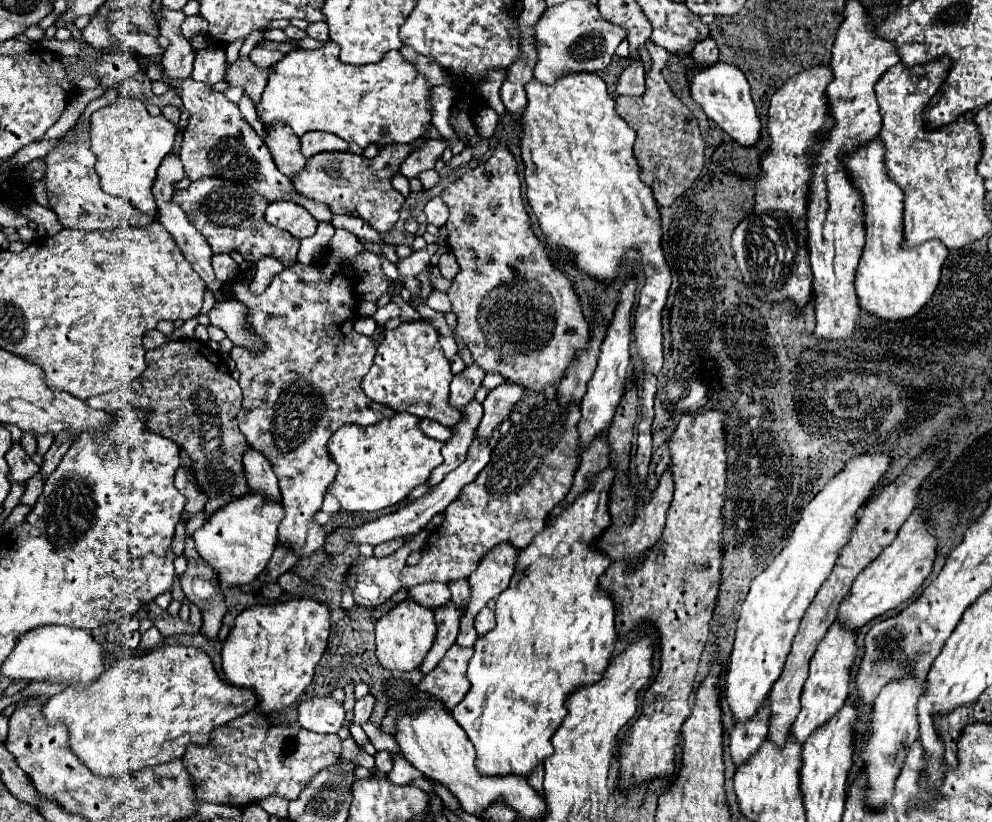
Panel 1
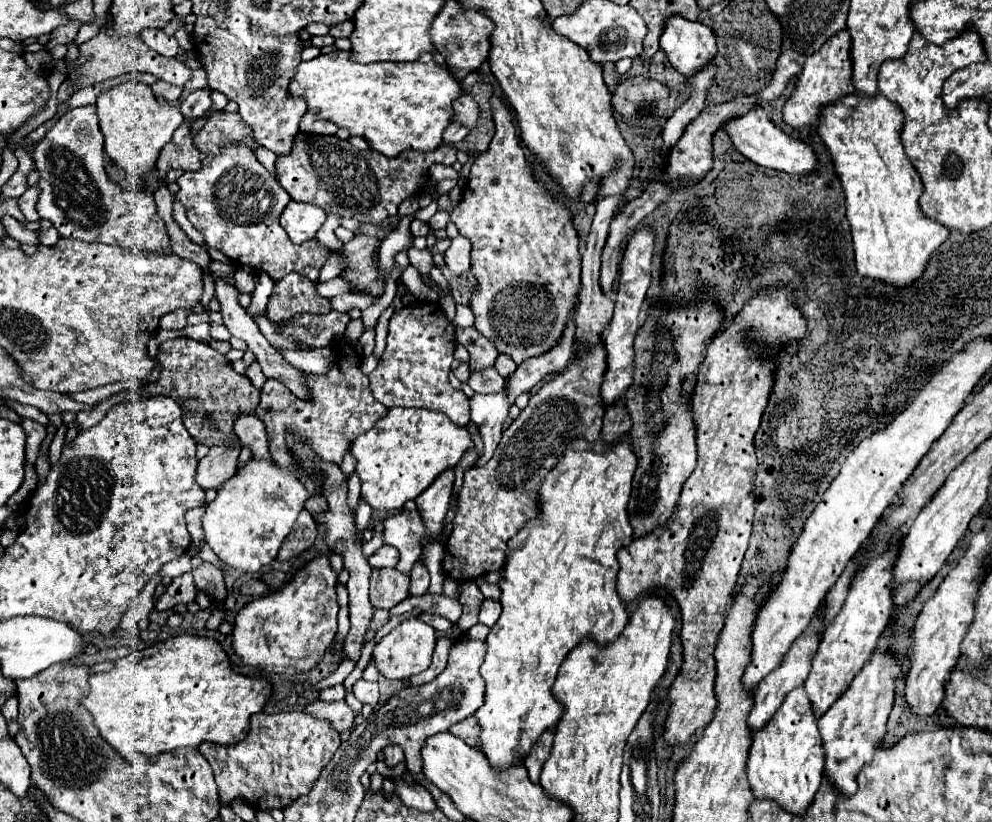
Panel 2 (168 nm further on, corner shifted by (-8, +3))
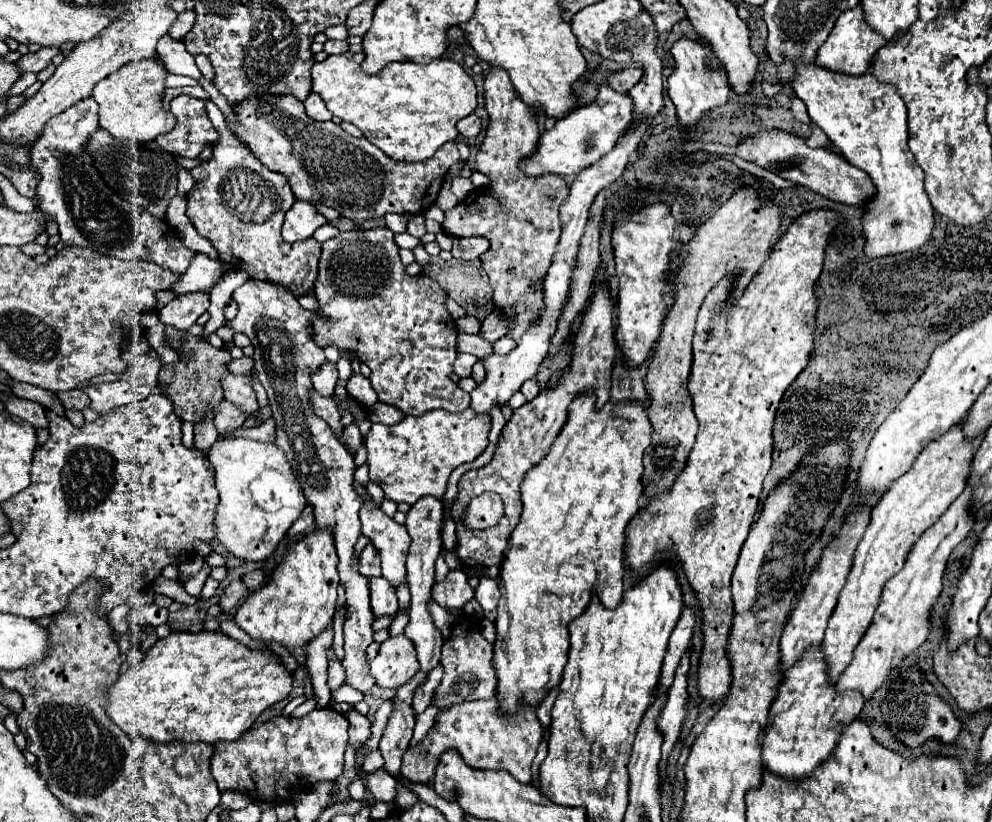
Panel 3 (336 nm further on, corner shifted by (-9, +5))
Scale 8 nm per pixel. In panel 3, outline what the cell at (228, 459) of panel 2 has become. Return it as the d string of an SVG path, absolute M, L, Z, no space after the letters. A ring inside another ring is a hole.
M224 401L222 407L218 407L218 415L214 417L218 439L230 437L236 429L240 429L244 425L244 421L246 421L246 415L242 415L242 411L238 411L238 407Z

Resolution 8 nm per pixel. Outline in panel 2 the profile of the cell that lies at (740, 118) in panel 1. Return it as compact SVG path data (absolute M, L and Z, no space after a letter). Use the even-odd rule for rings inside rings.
M761 107L751 109L751 113L747 113L741 119L729 121L729 125L725 123L725 131L731 137L733 147L741 155L745 155L749 161L753 161L755 165L775 169L775 171L783 171L789 175L809 175L817 169L819 159L817 159L813 147L801 139L793 139L793 137L785 135L775 123L769 121L769 117L765 115L765 111Z

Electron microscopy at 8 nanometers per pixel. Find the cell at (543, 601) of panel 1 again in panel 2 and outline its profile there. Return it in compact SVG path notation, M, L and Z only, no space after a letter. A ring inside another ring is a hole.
M629 433L613 443L601 437L593 443L577 437L577 441L567 445L561 461L557 461L539 485L539 517L525 523L525 527L507 541L507 561L499 581L499 603L503 611L487 637L489 649L481 665L481 675L487 683L485 705L475 713L481 725L481 751L495 768L506 769L521 763L541 733L557 725L563 707L555 701L551 687L567 653L585 637L593 637L601 645L615 641L627 625L629 613L615 587L619 571L615 553L623 547L623 539L633 537L627 505L635 467L637 457Z

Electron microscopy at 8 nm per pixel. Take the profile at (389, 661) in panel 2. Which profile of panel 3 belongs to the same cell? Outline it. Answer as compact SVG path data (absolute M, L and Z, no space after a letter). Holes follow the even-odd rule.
M404 633L380 643L378 655L370 663L370 673L380 687L398 689L418 671L420 661L416 657L416 647Z

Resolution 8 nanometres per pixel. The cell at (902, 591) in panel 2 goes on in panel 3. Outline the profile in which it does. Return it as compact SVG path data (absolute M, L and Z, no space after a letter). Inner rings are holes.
M966 491L954 501L948 511L938 519L936 527L930 527L926 535L914 545L906 567L886 583L886 591L882 593L882 603L874 615L874 623L858 643L854 651L854 659L850 667L844 671L842 679L836 683L836 691L844 693L848 689L862 693L864 703L872 699L872 695L888 681L888 675L912 653L916 651L930 633L928 611L936 603L942 591L942 573L946 567L946 559L950 551L968 535L974 523L966 523Z

